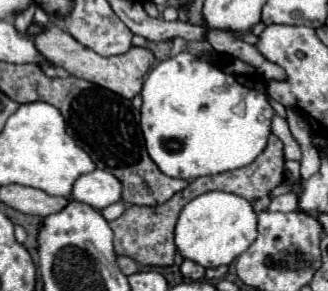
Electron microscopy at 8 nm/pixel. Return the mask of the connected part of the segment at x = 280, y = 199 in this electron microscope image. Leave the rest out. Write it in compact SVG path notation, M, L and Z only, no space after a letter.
M280 194L272 200L272 204L268 206L268 210L272 212L292 212L298 208L298 200L296 194Z

